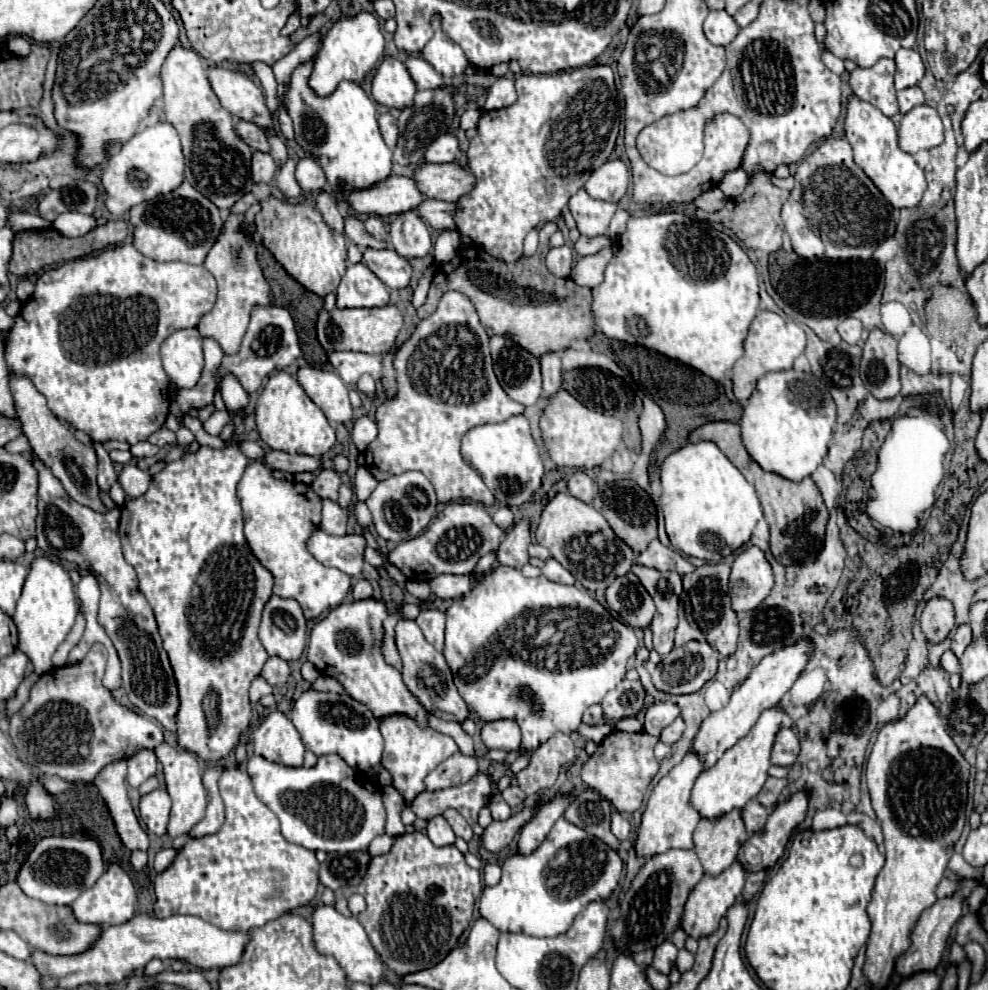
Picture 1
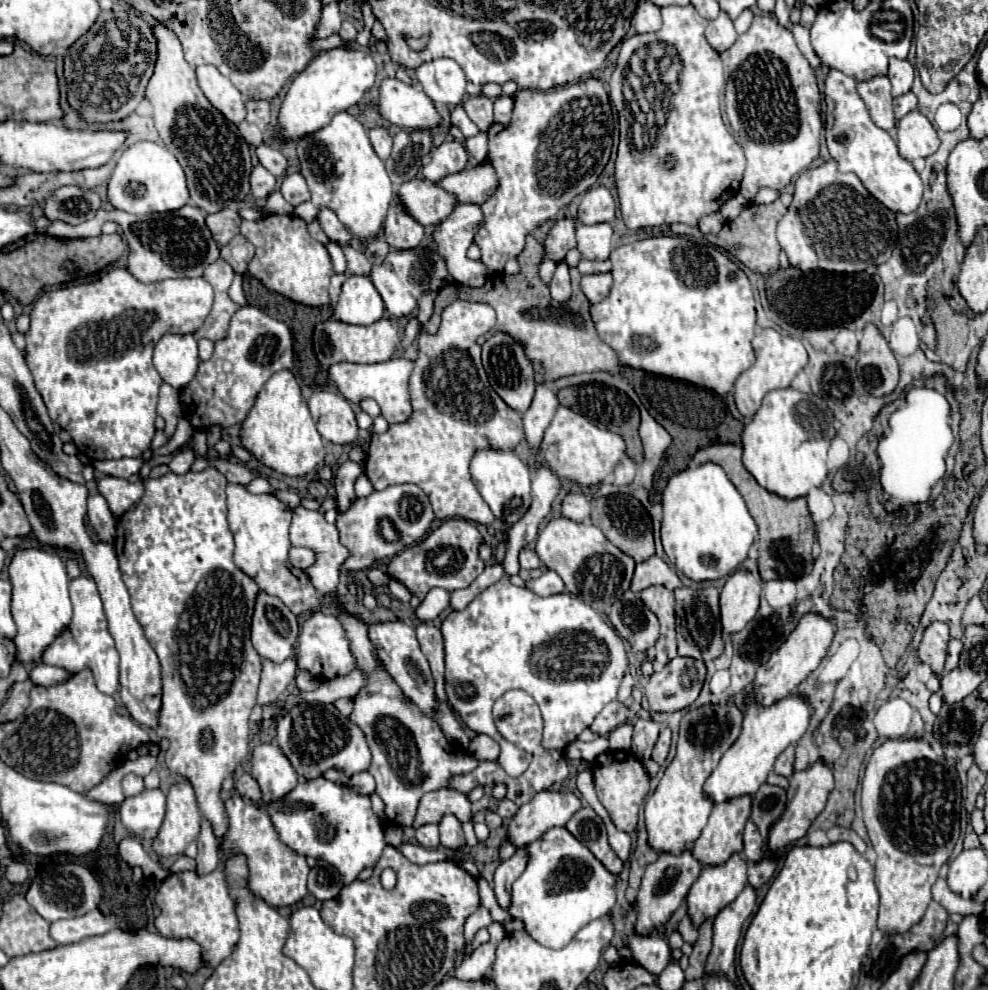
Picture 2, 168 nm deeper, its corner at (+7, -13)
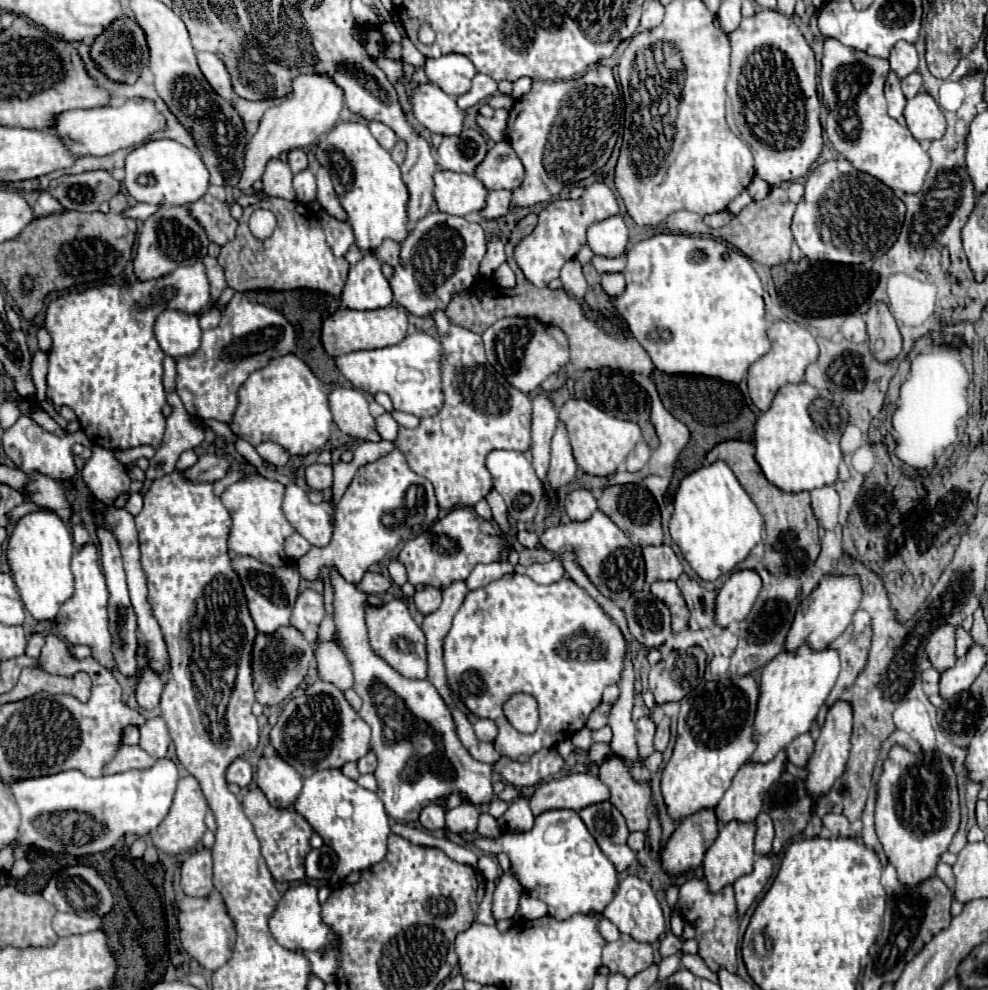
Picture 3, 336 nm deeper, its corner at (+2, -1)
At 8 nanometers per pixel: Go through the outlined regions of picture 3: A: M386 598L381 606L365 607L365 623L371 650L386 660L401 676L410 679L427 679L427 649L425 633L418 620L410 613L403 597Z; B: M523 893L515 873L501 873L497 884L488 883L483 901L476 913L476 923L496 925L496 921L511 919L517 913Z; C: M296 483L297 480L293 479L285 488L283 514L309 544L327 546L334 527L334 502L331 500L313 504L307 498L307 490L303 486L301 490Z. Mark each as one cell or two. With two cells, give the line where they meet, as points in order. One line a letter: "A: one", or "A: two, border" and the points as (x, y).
A: one
B: two, border (495, 884), (491, 899), (491, 914), (496, 920)
C: one

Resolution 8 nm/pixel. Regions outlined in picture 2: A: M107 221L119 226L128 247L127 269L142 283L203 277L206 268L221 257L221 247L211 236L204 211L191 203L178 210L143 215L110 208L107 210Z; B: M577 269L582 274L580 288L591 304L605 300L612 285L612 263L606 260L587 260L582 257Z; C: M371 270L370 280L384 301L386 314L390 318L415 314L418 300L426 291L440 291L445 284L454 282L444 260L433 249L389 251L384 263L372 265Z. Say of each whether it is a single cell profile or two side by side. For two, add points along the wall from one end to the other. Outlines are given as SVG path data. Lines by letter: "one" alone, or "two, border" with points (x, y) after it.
A: one
B: two, border (610, 271), (596, 273), (583, 275)
C: one

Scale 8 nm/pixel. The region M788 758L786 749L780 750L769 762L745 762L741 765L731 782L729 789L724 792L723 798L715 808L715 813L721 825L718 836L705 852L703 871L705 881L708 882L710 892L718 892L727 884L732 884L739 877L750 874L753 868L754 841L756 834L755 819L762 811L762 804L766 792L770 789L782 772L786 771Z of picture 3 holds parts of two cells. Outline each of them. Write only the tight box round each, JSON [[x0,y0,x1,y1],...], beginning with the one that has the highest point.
[[715,749,787,823],[703,820,756,892]]

